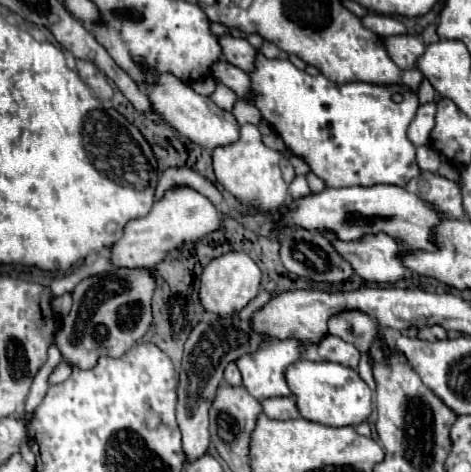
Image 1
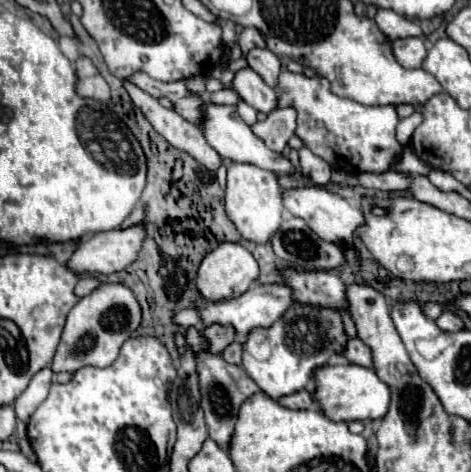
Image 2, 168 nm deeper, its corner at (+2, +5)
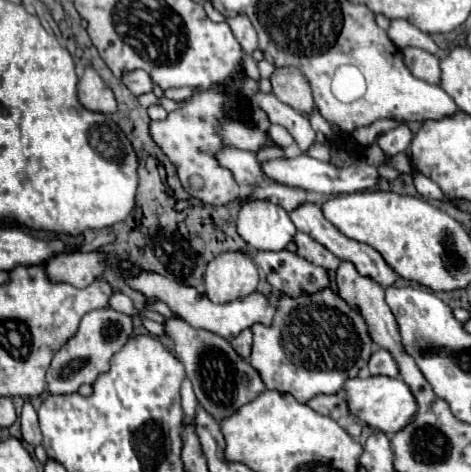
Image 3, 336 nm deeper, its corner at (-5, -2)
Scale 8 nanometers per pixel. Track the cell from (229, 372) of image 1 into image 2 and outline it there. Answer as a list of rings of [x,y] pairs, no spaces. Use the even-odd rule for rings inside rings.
[[[231,342],[225,350],[223,350],[223,358],[231,364],[241,364],[241,352],[243,352],[243,344],[241,342]]]

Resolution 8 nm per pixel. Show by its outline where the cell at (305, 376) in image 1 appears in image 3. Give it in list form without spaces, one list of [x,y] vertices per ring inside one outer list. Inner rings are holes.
[[[376,375],[376,377],[354,377],[348,379],[344,383],[344,391],[346,391],[346,399],[348,399],[348,409],[350,413],[360,419],[362,423],[370,425],[372,429],[380,429],[384,433],[396,433],[402,427],[406,427],[408,421],[412,421],[414,413],[416,413],[416,401],[414,395],[410,393],[408,385],[402,379],[392,379],[392,377],[384,377],[384,375]]]

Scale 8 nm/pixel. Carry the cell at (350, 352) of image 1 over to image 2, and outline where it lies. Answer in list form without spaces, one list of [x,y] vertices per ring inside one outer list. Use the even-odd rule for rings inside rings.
[[[351,338],[349,340],[347,350],[345,350],[345,358],[351,364],[359,364],[359,366],[365,366],[365,368],[373,368],[371,348],[363,340],[359,340],[359,338]]]

